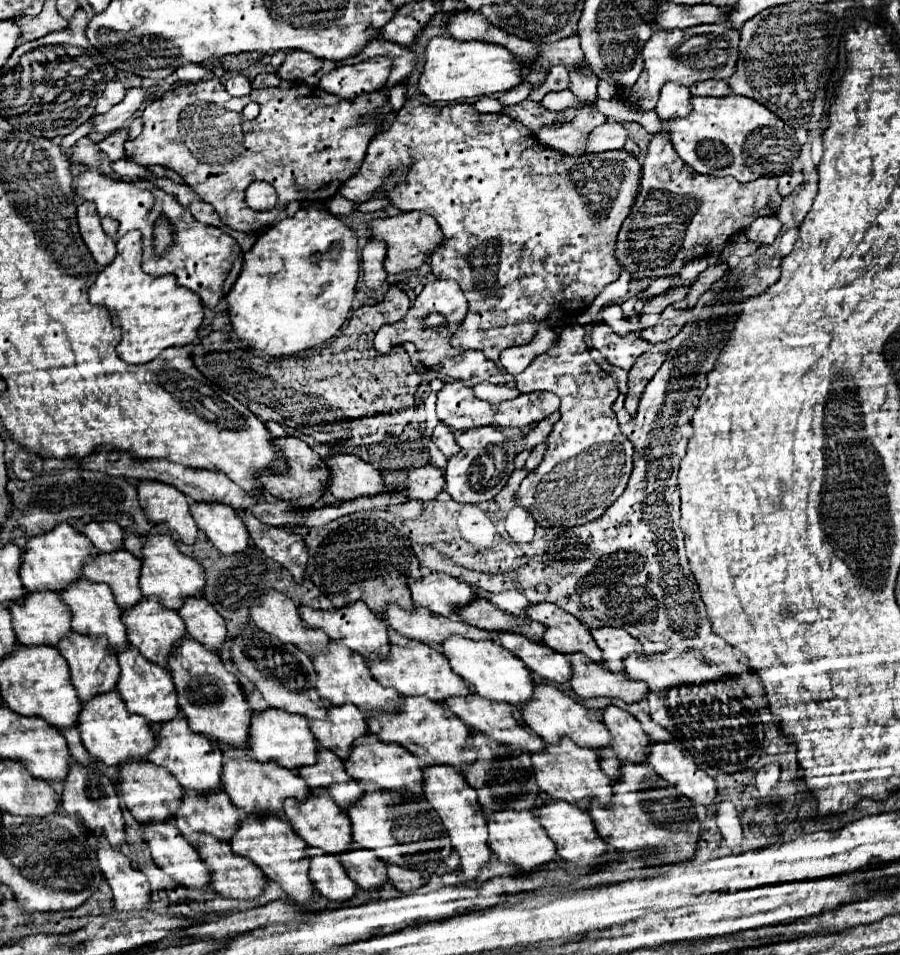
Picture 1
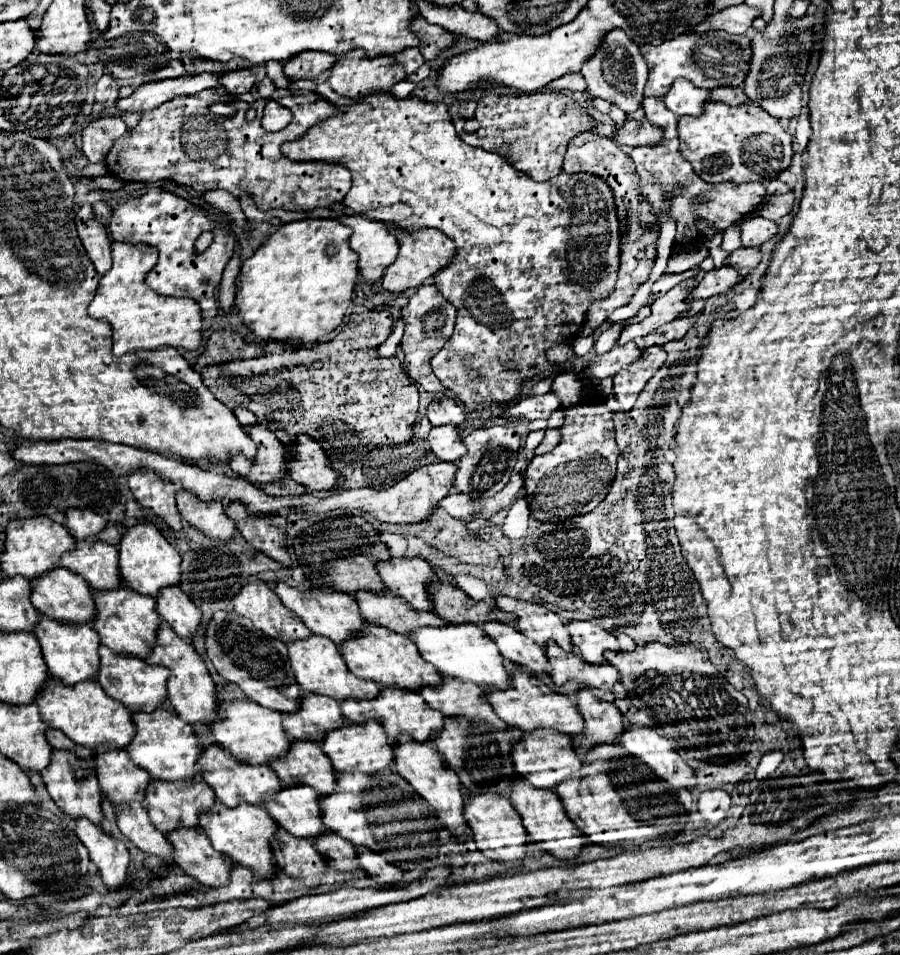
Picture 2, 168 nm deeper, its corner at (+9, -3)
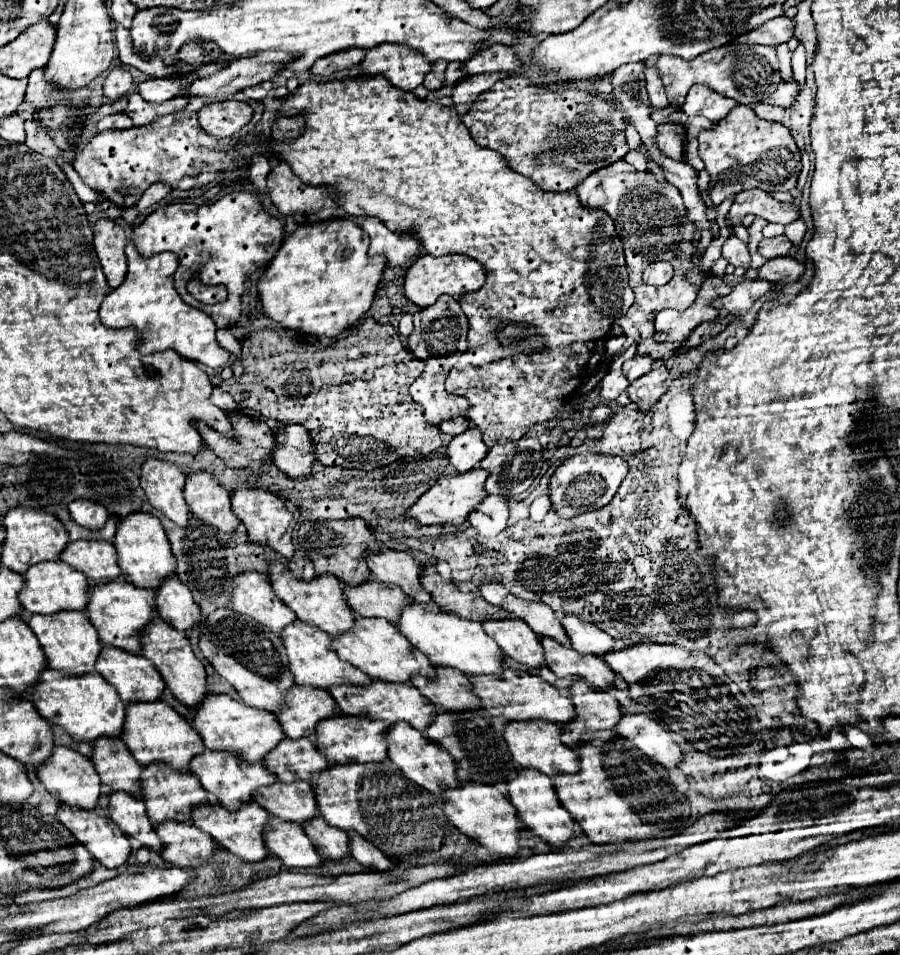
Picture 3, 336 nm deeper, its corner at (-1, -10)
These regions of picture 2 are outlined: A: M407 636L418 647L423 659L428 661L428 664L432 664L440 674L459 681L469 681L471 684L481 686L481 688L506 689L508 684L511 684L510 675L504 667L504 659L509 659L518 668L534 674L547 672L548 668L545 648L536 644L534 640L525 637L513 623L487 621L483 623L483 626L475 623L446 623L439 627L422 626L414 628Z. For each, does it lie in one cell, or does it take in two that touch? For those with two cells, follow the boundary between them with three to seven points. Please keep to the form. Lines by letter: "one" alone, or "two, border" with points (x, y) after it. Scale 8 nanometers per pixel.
A: two, border (483, 626), (483, 630), (505, 658)

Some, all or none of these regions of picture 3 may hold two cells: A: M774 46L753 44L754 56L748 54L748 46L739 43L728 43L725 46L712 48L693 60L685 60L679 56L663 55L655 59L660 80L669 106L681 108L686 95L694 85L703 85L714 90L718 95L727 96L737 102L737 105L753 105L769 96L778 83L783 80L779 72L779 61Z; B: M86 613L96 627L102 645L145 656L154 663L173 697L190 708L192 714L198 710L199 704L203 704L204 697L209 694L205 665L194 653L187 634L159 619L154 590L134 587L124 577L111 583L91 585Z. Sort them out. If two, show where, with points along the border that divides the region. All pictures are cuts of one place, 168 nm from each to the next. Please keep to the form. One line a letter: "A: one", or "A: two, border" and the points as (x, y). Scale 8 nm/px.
A: one
B: two, border (159, 619), (155, 619), (141, 635), (141, 654)

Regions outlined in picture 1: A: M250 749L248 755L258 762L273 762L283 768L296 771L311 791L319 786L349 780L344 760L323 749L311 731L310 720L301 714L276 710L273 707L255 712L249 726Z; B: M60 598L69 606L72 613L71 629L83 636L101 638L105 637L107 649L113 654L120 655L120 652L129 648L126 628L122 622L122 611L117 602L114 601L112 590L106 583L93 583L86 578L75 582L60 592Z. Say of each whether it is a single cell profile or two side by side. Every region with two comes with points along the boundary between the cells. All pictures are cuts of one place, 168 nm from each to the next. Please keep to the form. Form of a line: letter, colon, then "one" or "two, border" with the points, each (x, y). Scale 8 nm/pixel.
A: two, border (319, 745), (316, 760), (296, 771)
B: one

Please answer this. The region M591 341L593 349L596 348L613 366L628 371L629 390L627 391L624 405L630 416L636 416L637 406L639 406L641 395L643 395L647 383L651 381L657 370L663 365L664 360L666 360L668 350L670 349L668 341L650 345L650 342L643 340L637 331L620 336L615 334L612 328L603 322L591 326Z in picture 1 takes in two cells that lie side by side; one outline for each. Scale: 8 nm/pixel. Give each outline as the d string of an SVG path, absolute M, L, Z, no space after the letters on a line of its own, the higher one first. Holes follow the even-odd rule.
M603 322L591 326L591 341L593 349L596 348L613 366L624 371L628 371L650 347L650 342L643 340L637 331L620 336Z
M668 341L650 345L649 349L641 354L635 364L628 370L629 390L624 405L630 416L637 415L637 406L641 401L641 395L643 395L647 383L651 381L657 370L663 365L669 349Z

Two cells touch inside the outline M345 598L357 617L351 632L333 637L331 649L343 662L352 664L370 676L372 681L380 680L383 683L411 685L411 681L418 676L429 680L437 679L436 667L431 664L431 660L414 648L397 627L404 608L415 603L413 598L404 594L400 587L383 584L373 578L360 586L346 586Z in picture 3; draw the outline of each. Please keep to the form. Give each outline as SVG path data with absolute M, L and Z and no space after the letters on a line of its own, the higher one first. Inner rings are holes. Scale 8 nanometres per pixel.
M373 578L360 586L346 586L345 598L357 617L382 618L394 625L404 608L415 603L400 587Z
M356 617L351 632L333 637L331 649L343 662L352 664L370 676L372 681L411 685L411 681L418 676L429 680L437 679L436 667L431 664L426 654L414 648L414 645L400 633L397 625L382 618Z

